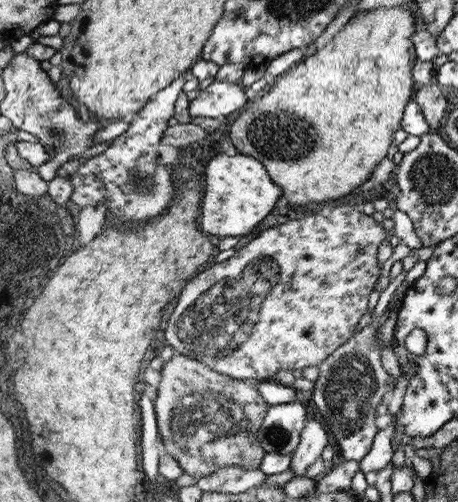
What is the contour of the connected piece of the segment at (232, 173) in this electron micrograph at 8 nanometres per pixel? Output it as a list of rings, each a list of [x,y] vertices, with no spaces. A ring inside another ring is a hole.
[[[217,155],[204,167],[203,229],[207,234],[239,237],[253,231],[275,207],[281,197],[281,185],[267,175],[264,162],[250,155]]]

